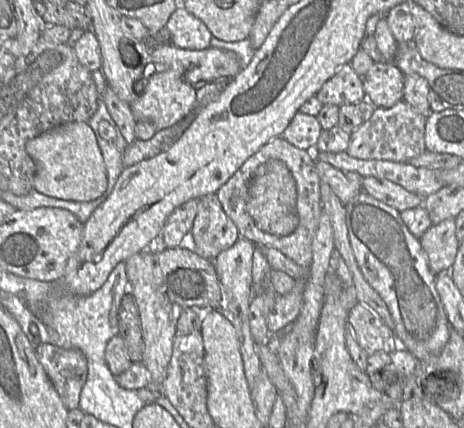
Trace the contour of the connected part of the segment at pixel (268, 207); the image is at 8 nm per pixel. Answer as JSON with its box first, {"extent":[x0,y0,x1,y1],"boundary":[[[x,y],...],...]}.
{"extent":[246,159,299,236],"boundary":[[[270,159],[257,168],[249,183],[246,206],[259,229],[276,236],[290,235],[299,224],[296,201],[295,180],[283,161]]]}

